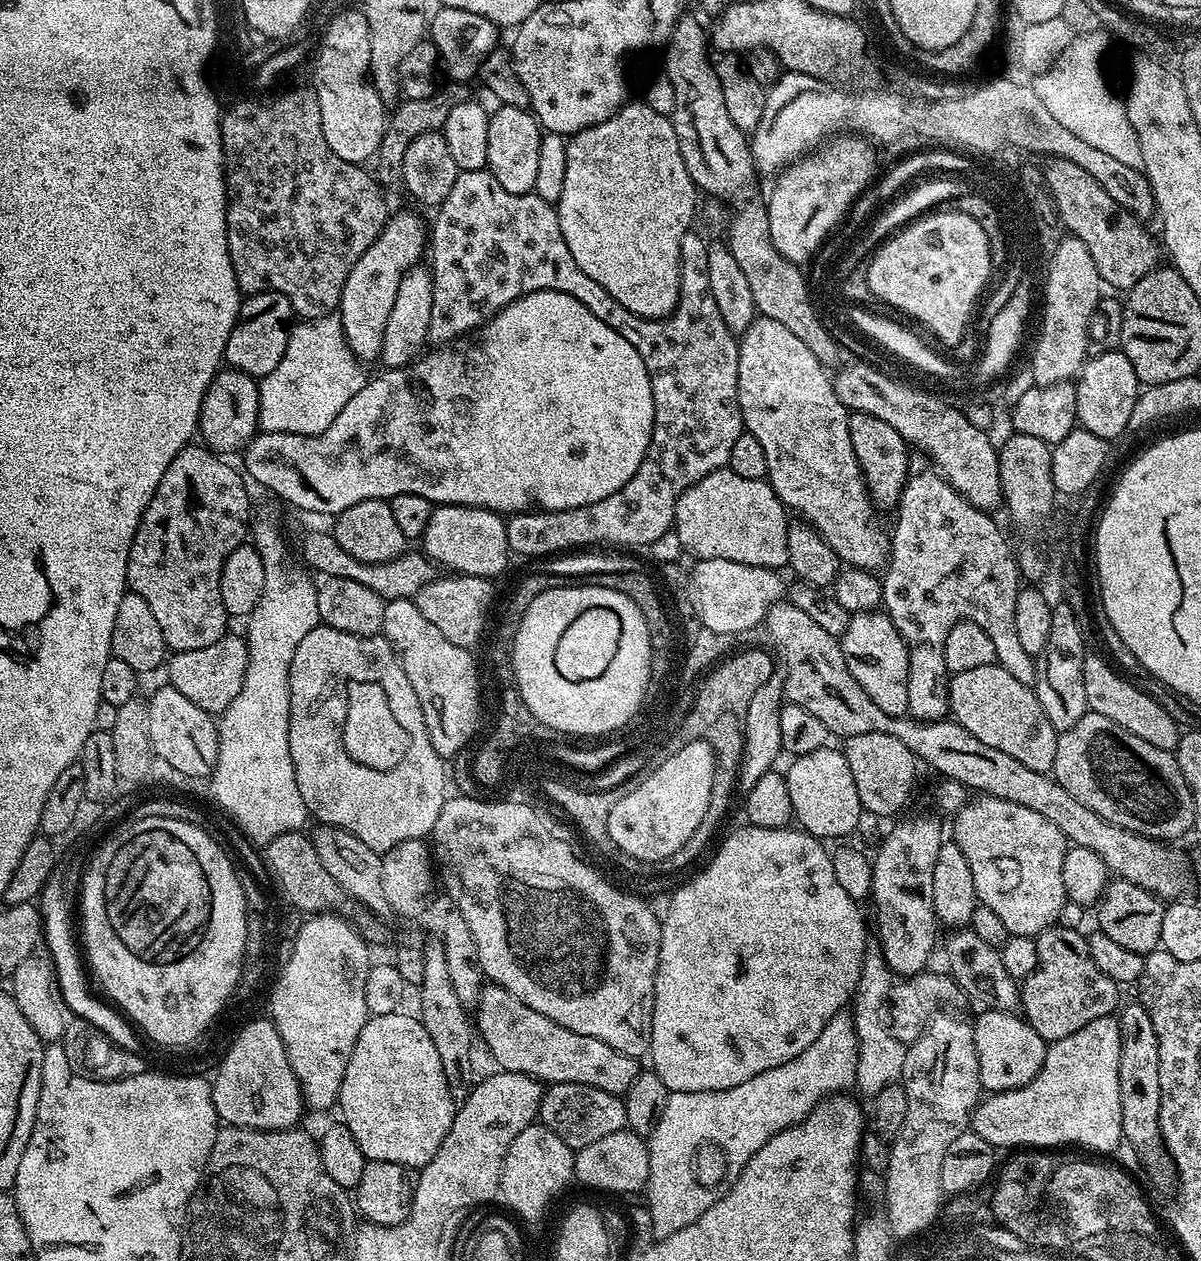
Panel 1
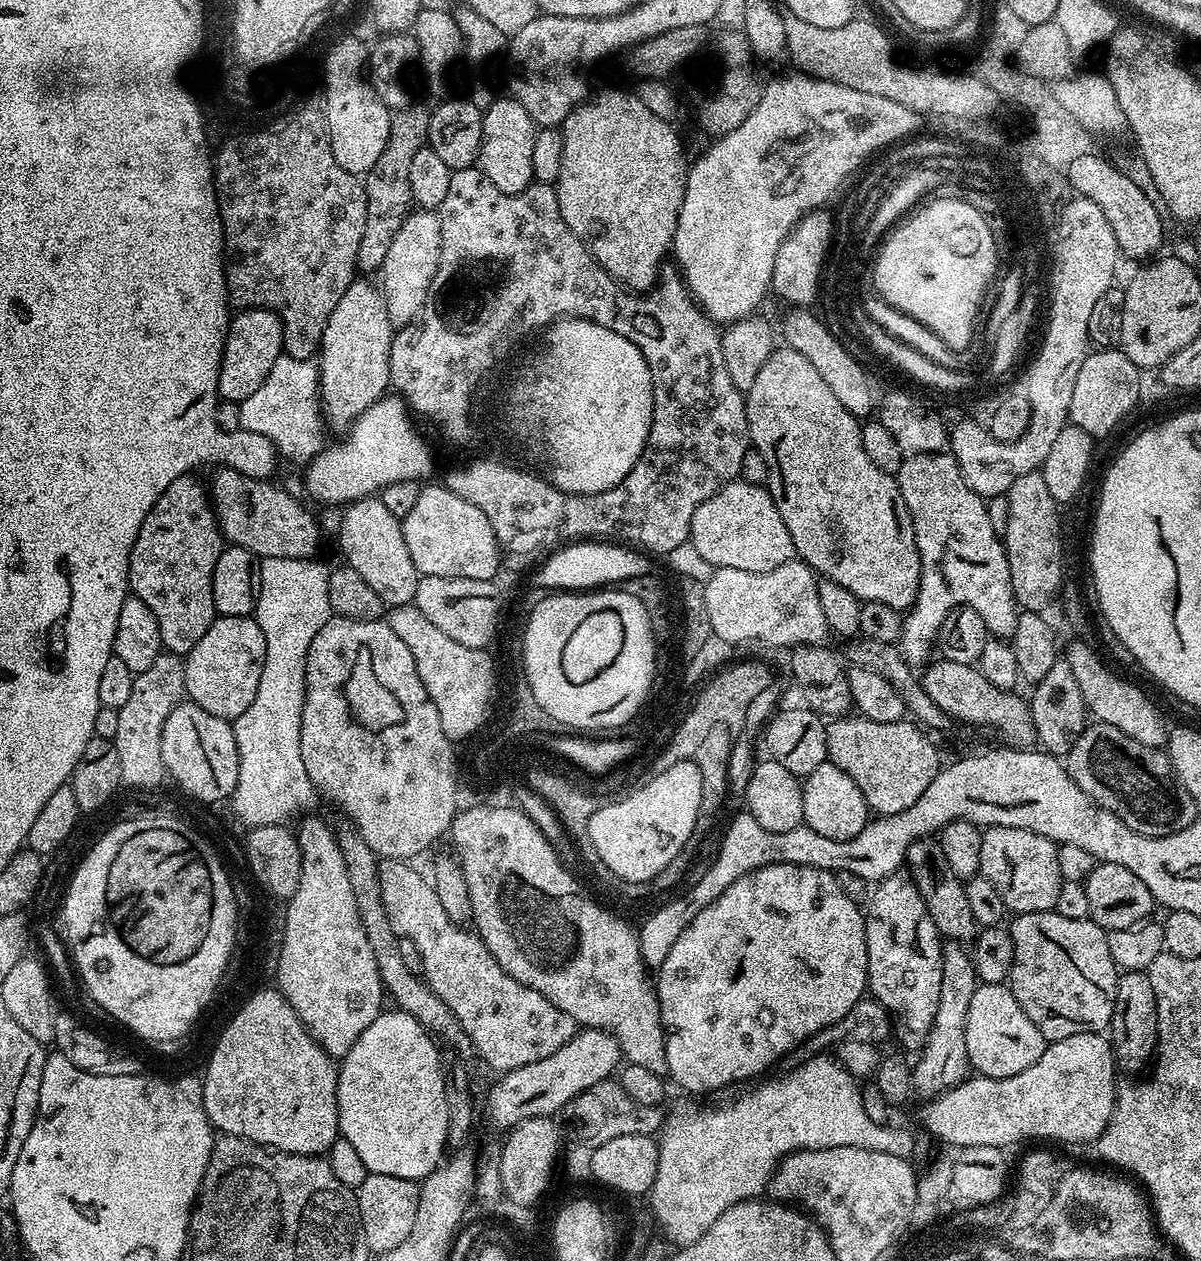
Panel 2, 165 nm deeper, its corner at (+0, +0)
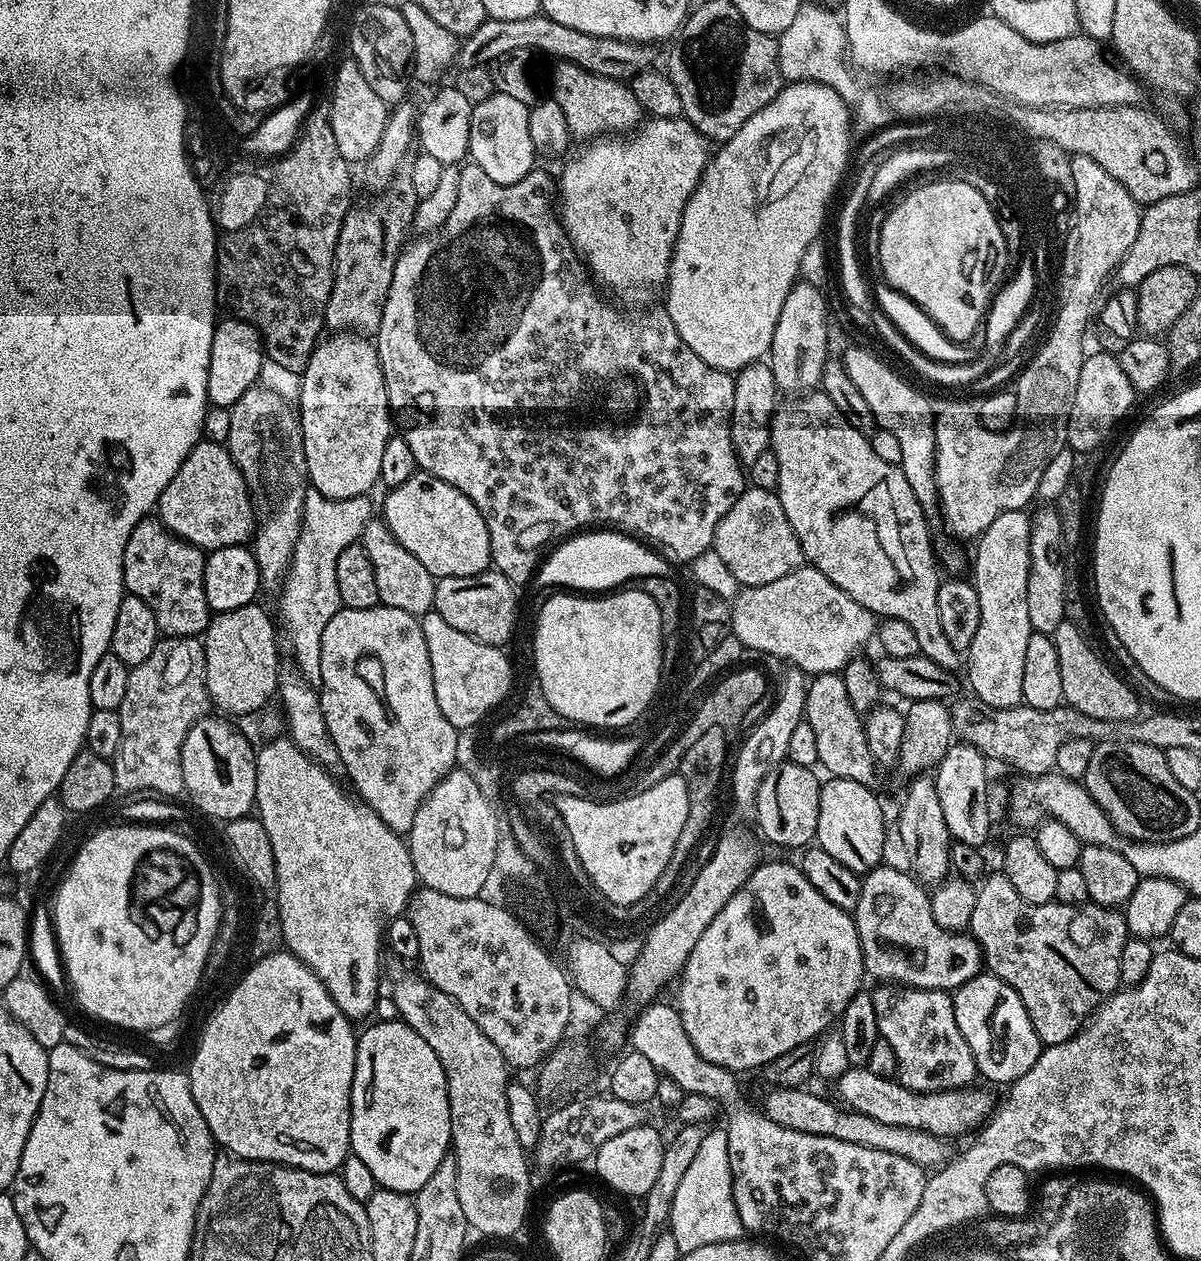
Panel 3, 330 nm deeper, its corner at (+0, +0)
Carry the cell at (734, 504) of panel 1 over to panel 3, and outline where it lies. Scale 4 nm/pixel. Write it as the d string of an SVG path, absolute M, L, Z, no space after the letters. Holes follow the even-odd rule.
M751 486L745 487L718 522L712 548L745 588L778 582L778 578L786 578L786 574L805 563L804 551L790 526L790 518L786 518L786 510L782 510L780 497Z

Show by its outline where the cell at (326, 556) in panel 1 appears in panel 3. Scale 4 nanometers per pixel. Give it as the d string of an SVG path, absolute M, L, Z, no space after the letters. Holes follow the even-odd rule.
M201 439L199 444L195 444L190 454L186 454L182 466L178 466L178 474L174 474L166 490L162 490L158 505L158 519L180 540L208 552L226 546L247 545L251 541L256 531L256 509L252 507L252 496L248 492L246 482L225 445L215 444L206 439Z

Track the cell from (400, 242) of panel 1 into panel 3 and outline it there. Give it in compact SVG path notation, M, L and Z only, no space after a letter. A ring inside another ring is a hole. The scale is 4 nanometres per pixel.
M340 330L332 334L329 340L328 337L321 339L316 345L300 378L298 419L300 437L304 443L306 480L315 491L331 500L345 500L368 496L371 488L377 487L382 470L382 450L386 450L386 442L394 434L394 421L376 346L367 335Z

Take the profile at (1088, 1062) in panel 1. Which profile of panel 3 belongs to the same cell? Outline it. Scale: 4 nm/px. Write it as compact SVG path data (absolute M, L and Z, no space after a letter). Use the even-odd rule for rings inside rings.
M849 1067L846 1074L842 1074L835 1085L839 1103L845 1108L850 1108L858 1114L866 1114L869 1118L878 1118L878 1122L887 1122L889 1126L910 1126L914 1130L929 1132L941 1138L953 1138L963 1132L979 1129L994 1112L992 1096L983 1092L977 1086L966 1088L952 1088L948 1092L915 1092L906 1086L902 1086L899 1079L879 1076L868 1067Z

